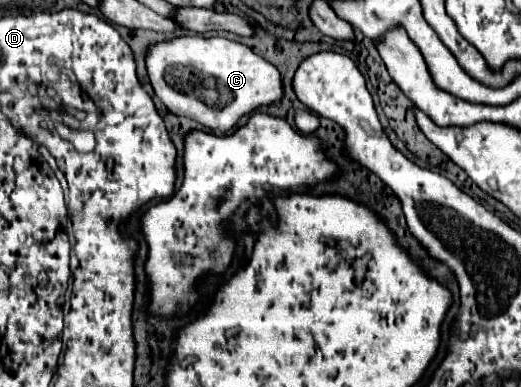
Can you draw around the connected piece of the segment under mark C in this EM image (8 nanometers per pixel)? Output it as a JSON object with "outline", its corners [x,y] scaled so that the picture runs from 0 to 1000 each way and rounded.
{"outline":[[[344,93],[332,103],[290,114],[278,145],[278,176],[282,176],[282,196],[298,243],[305,248],[305,258],[321,274],[328,295],[367,305],[417,346],[432,346],[447,336],[466,300],[489,289],[497,274],[539,269],[547,248],[539,186],[520,160],[489,140],[478,119],[436,103],[436,98]]]}

